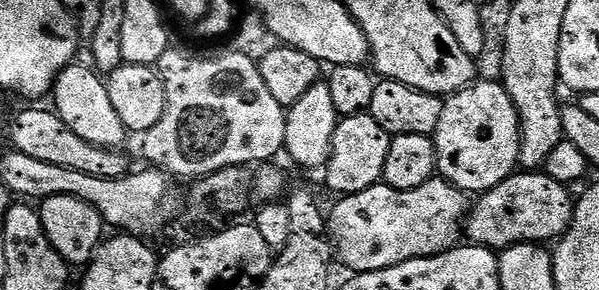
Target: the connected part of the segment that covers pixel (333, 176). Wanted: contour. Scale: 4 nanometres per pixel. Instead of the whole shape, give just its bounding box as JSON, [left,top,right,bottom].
[322,113,390,196]

